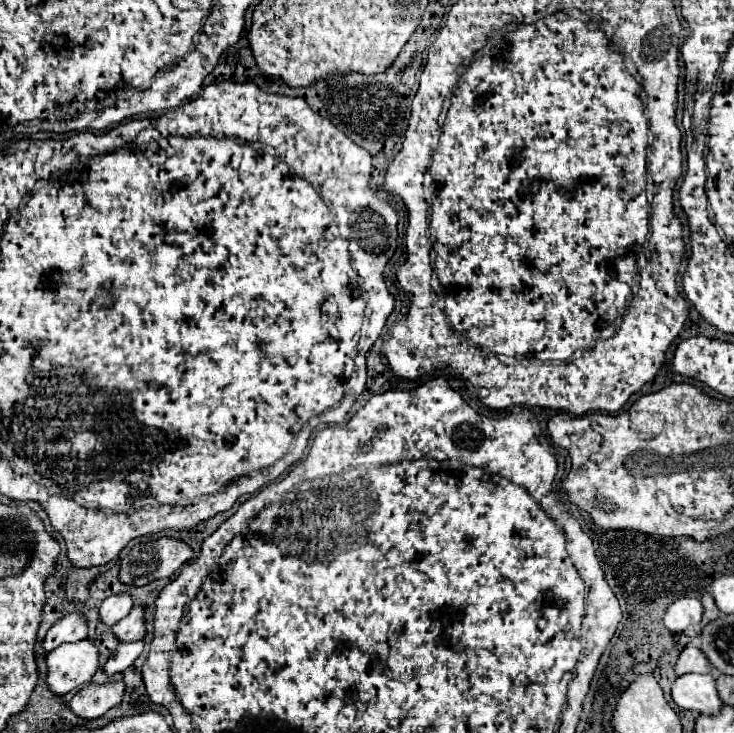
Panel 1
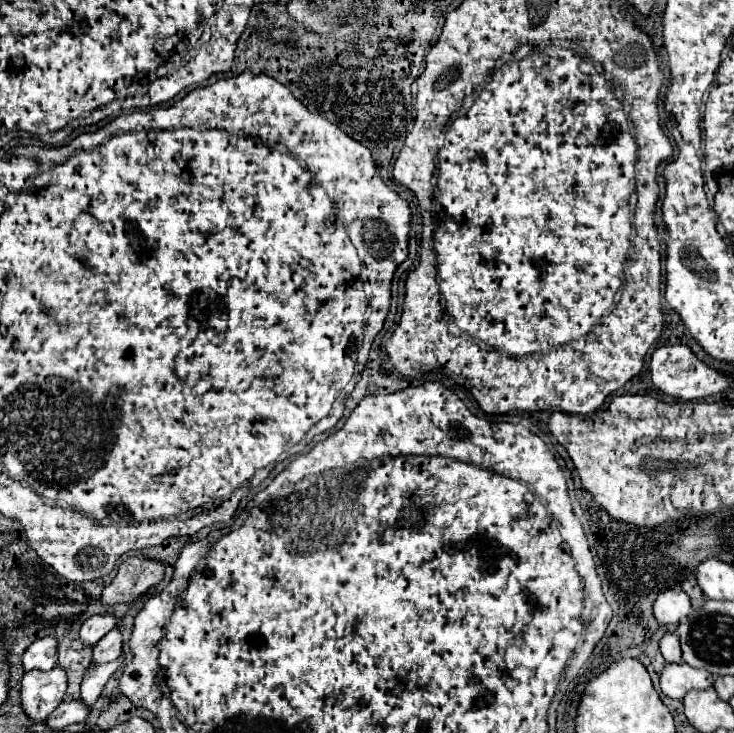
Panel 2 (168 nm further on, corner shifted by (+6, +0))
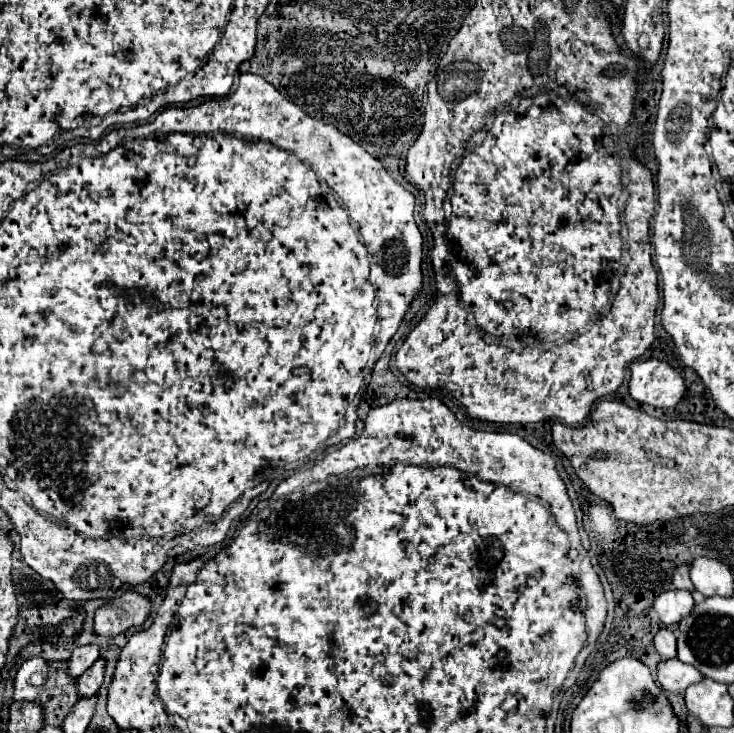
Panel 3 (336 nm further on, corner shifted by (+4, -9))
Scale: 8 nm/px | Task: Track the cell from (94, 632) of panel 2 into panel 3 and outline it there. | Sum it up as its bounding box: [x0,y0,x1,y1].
[69,644,99,678]

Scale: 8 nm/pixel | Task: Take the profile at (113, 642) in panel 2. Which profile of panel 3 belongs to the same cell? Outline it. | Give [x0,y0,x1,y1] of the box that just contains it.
[77,660,105,698]

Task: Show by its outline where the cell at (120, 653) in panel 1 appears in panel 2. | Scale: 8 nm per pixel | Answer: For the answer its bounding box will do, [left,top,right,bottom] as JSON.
[81,657,125,705]

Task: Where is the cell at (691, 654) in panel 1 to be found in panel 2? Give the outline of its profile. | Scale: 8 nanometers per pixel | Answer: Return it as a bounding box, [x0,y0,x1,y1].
[659,633,683,663]

